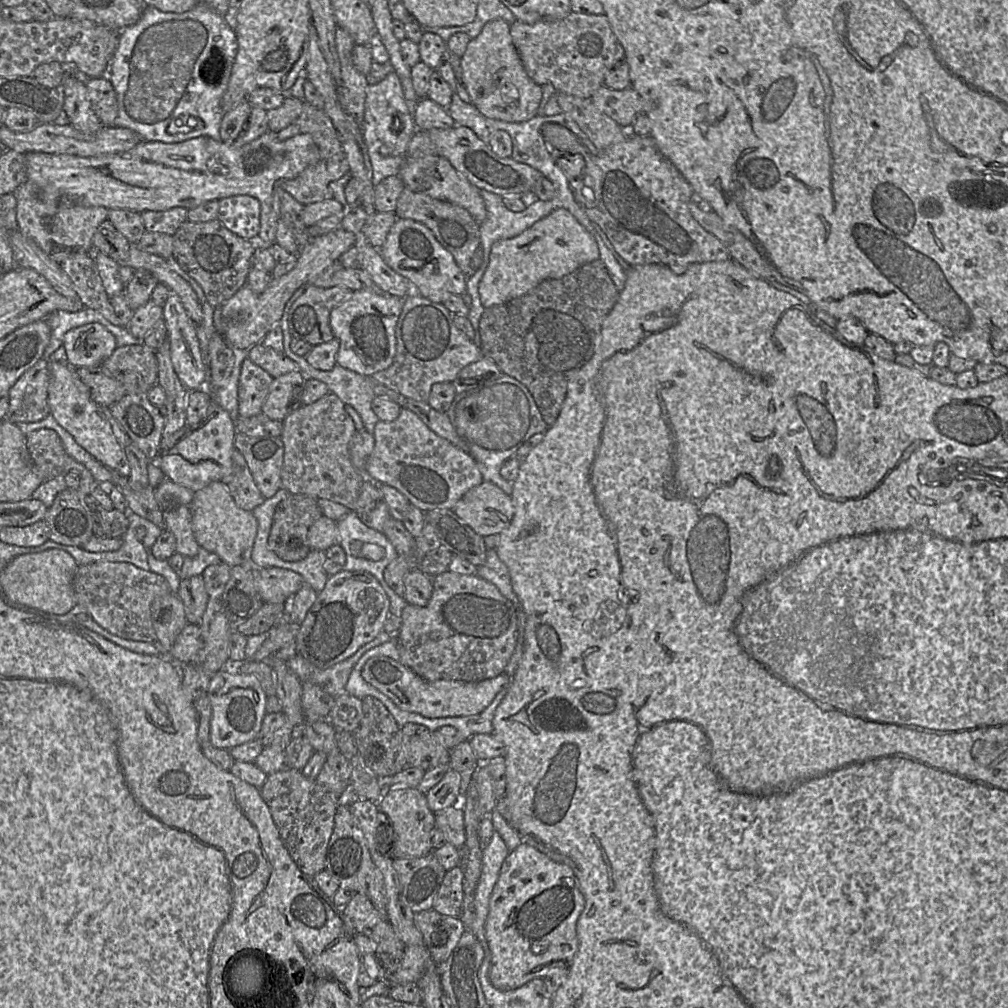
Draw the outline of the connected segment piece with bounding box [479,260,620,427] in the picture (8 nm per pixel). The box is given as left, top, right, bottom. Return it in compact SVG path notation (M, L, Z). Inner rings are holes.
M601 260L585 264L559 279L543 281L521 297L484 308L479 320L480 349L502 374L522 383L531 393L544 422L551 427L561 411L568 380L593 356L602 324L614 307L620 292Z

